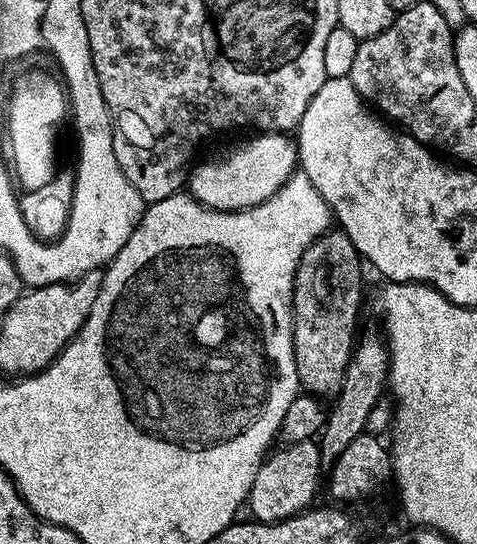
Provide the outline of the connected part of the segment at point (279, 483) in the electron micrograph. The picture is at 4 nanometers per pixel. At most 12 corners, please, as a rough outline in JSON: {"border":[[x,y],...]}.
{"border":[[313,440],[273,450],[246,500],[277,523],[309,510],[322,483]]}

